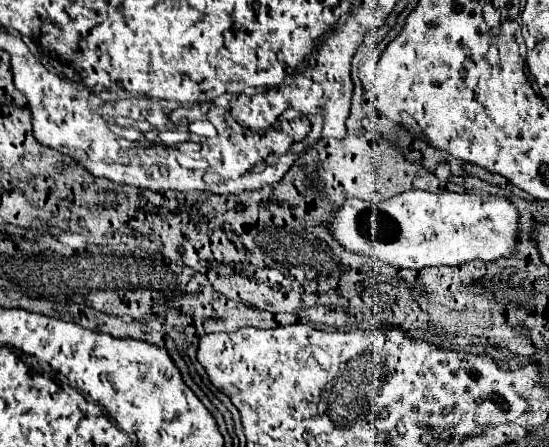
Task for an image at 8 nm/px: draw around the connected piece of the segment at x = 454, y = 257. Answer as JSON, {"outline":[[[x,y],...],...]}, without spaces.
{"outline":[[[416,189],[394,195],[378,205],[362,199],[346,199],[342,209],[332,217],[330,229],[344,247],[396,267],[458,267],[476,259],[496,261],[512,257],[518,247],[520,213],[502,195],[428,193]]]}

